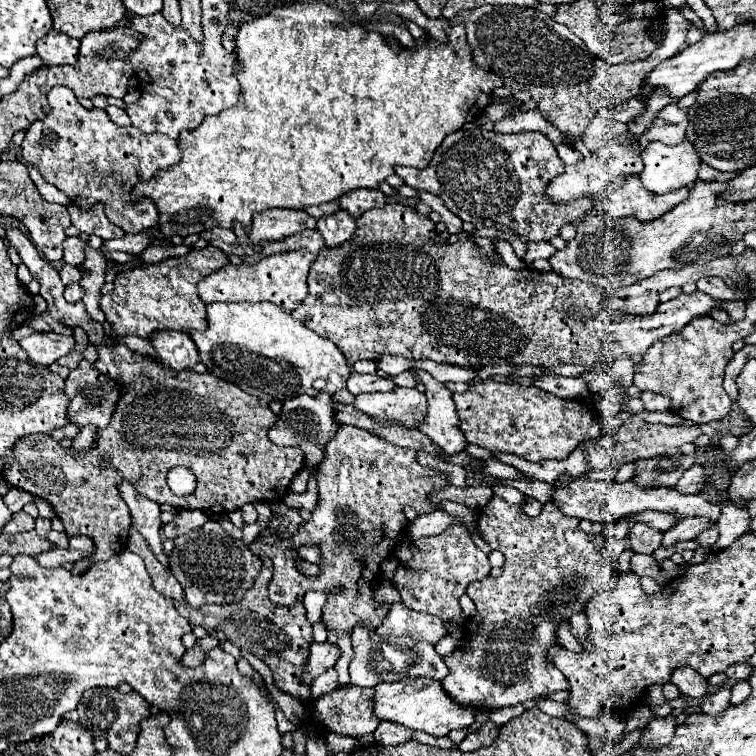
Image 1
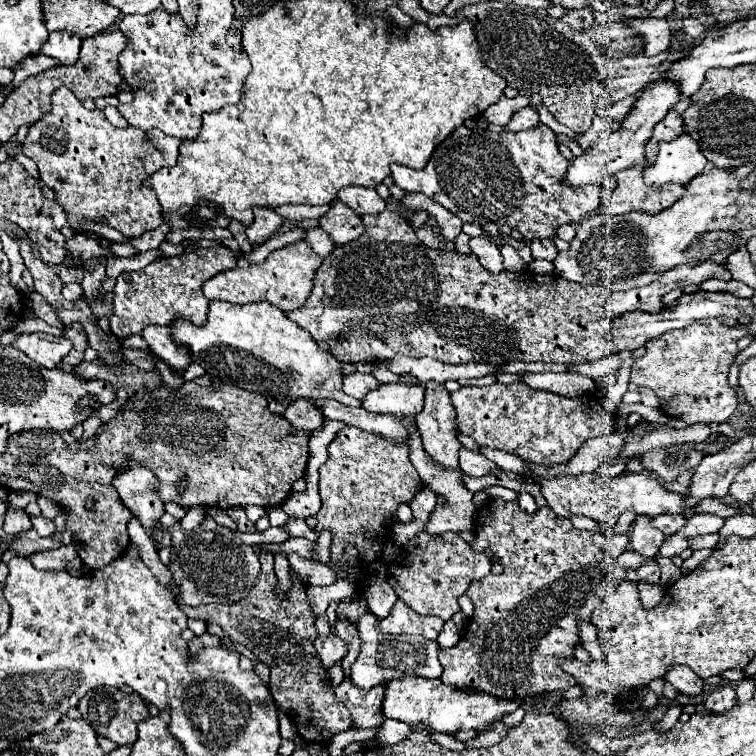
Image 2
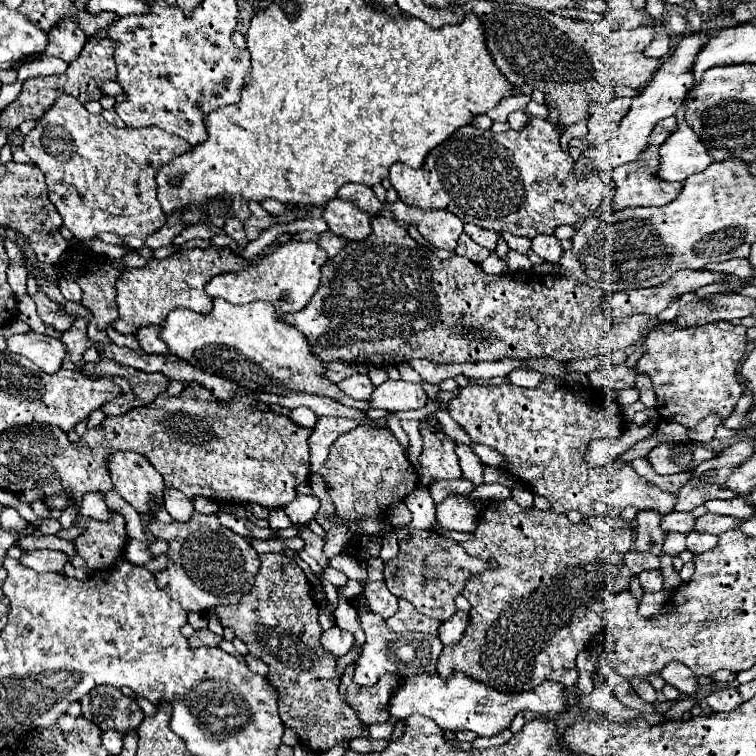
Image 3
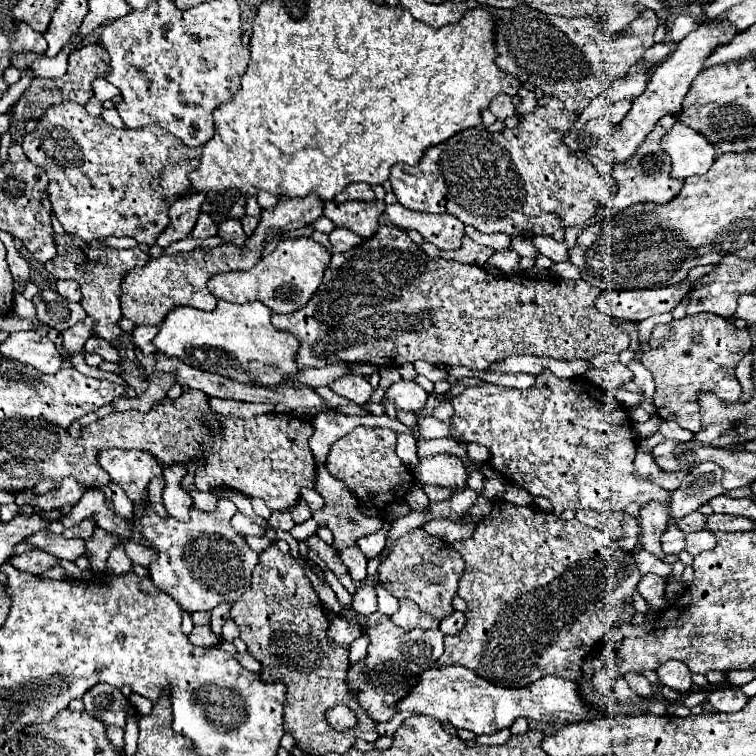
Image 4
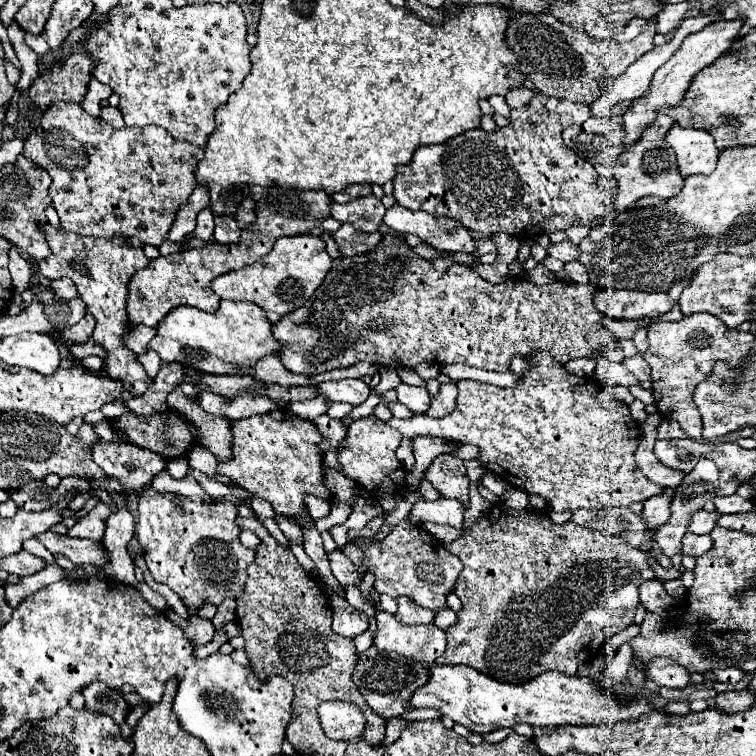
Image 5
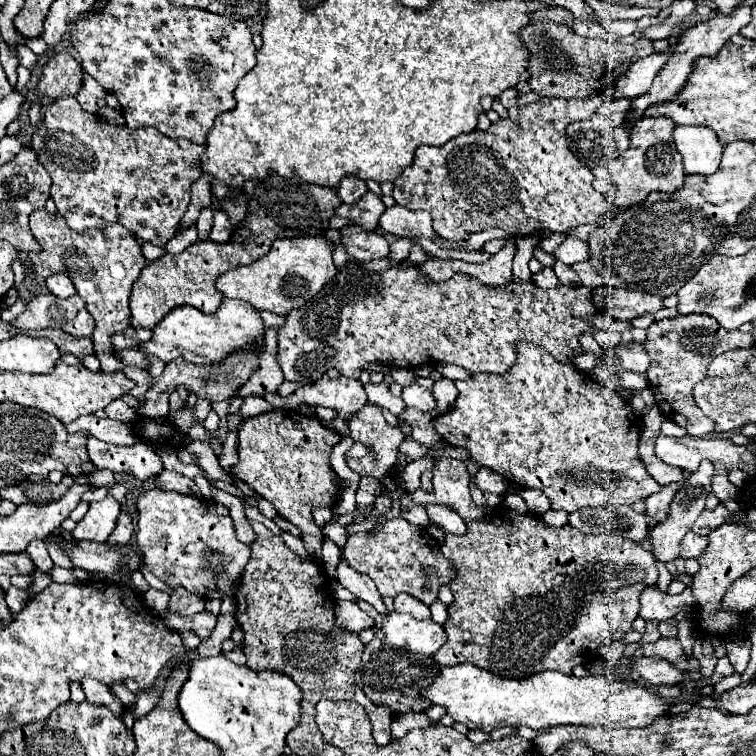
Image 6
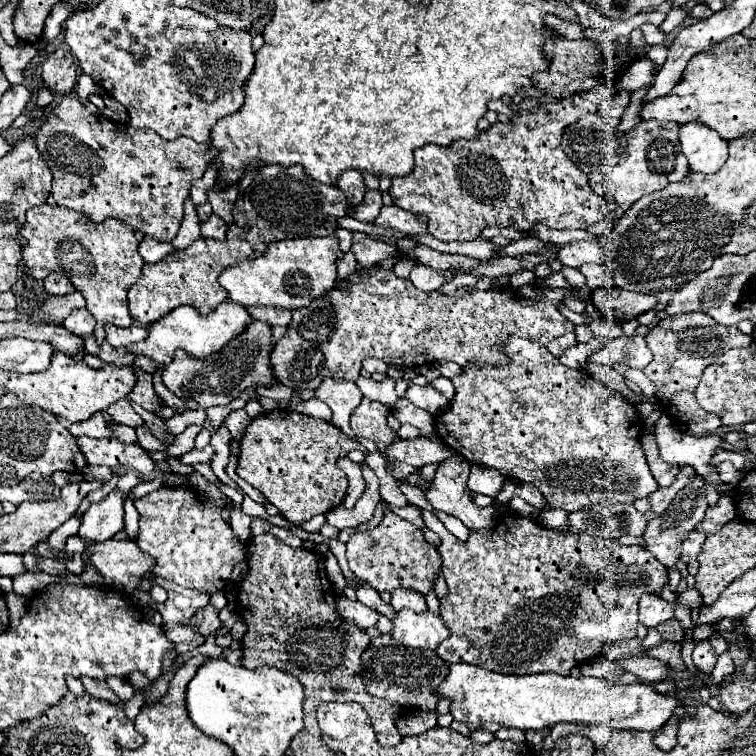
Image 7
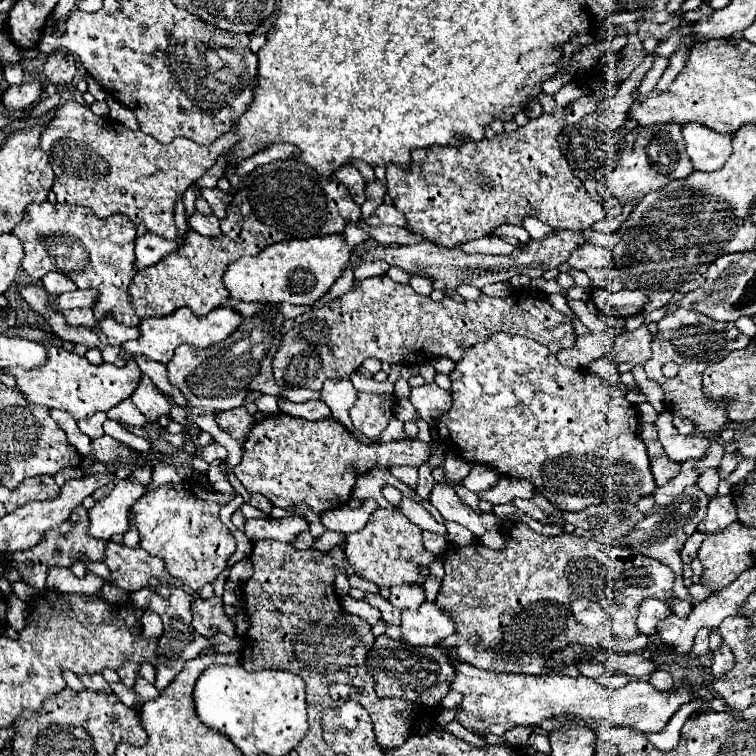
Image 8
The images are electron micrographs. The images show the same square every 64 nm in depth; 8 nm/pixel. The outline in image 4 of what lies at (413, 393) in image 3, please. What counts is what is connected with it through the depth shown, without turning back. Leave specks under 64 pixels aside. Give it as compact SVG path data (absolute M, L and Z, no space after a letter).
M400 380L386 388L386 398L394 402L396 408L410 412L410 410L422 410L426 406L428 394L416 382Z

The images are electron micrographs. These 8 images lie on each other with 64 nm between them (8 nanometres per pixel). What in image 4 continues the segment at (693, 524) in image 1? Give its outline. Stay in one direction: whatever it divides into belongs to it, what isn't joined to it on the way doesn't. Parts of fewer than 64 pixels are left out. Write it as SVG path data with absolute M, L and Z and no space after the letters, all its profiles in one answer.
M710 514L706 518L706 530L708 532L738 532L738 530L752 530L752 520L742 516L730 516L730 514Z

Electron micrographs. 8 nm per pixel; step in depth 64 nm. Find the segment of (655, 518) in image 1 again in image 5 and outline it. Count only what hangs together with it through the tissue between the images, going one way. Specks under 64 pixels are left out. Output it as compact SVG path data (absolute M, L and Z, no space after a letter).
M698 510L692 518L690 518L690 524L688 524L688 532L694 532L694 534L710 534L712 528L716 526L716 516L720 516L718 512L704 512L704 510Z

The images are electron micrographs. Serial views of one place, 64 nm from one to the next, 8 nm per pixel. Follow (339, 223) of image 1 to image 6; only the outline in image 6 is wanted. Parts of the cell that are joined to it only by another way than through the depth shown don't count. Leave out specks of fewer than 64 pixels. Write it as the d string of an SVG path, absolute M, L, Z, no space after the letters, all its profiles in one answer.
M368 192L356 204L336 208L336 216L352 220L354 224L358 224L364 230L376 230L378 228L378 220L380 220L384 210L386 210L386 206L382 204L380 196Z

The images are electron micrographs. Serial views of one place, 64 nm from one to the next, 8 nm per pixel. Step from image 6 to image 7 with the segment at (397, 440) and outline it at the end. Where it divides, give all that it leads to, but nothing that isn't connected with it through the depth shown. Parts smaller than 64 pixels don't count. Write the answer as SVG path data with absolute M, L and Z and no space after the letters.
M364 398L362 404L356 408L356 412L350 418L350 426L356 438L374 440L380 452L384 452L390 444L400 440L398 434L386 422L388 412L390 412L388 406Z

